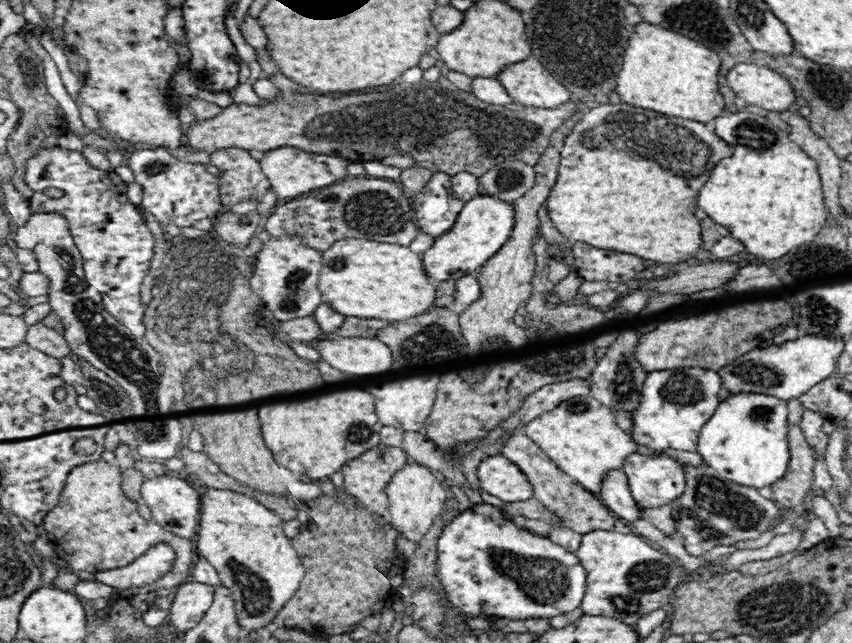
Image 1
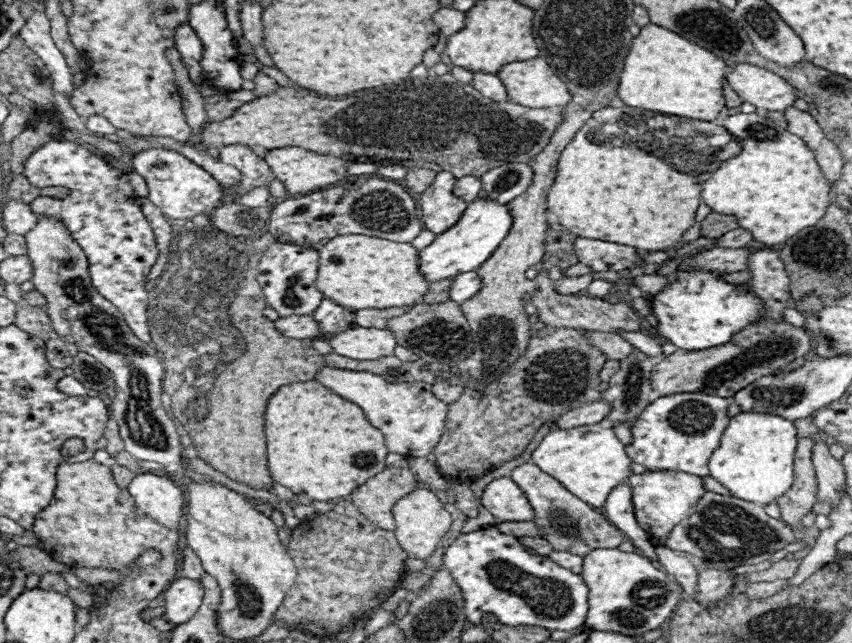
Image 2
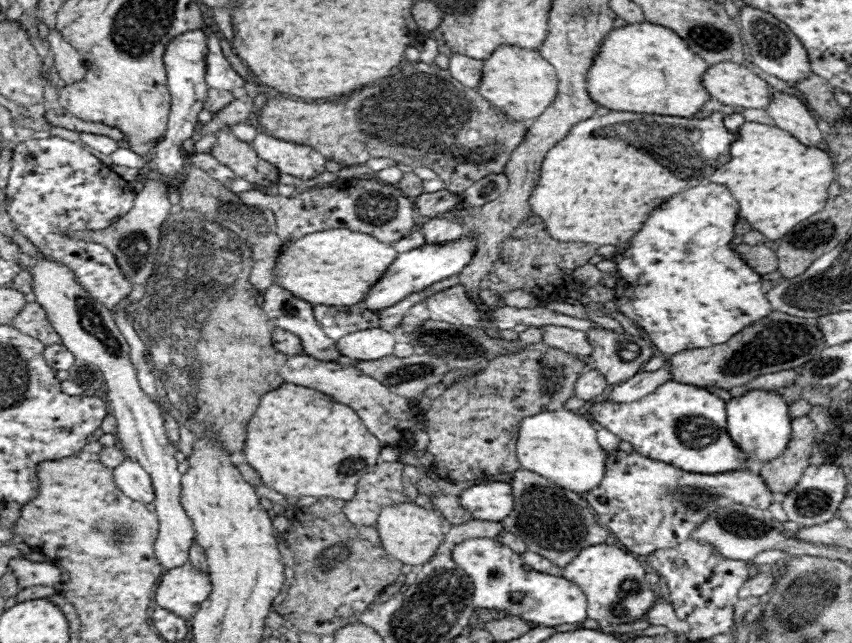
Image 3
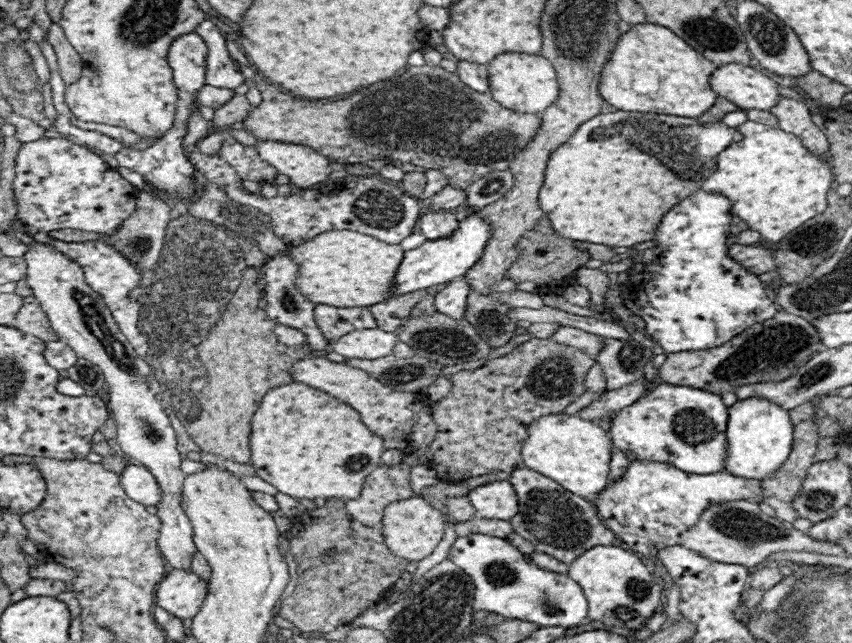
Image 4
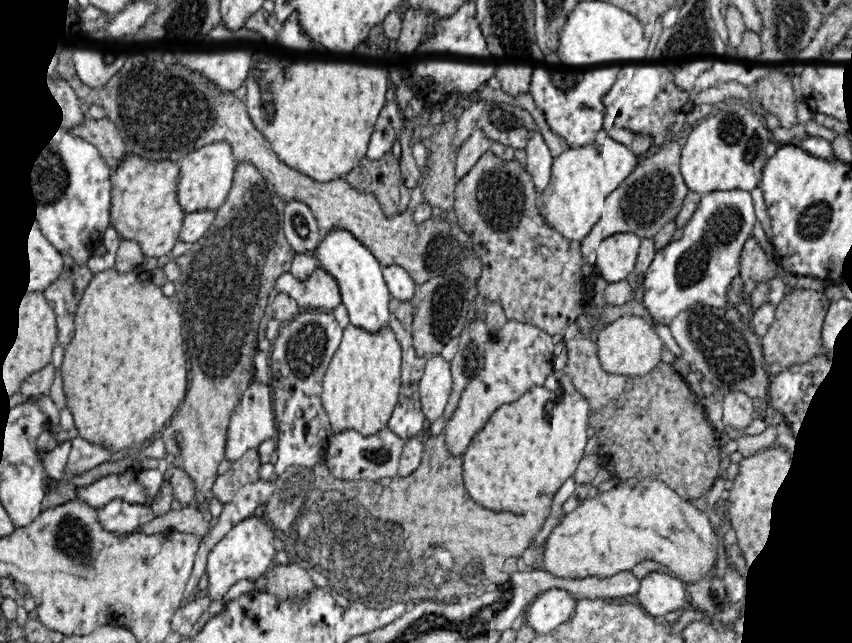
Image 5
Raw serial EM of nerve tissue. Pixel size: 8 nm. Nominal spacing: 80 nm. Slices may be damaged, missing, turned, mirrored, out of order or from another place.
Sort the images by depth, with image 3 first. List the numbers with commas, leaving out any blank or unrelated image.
3, 4, 5, 2, 1

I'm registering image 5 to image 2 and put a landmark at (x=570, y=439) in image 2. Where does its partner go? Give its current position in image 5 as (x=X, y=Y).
(x=563, y=194)

